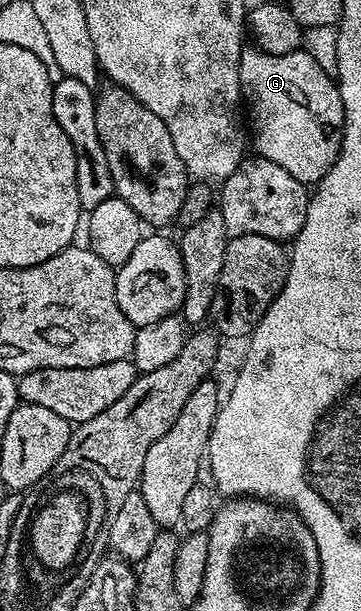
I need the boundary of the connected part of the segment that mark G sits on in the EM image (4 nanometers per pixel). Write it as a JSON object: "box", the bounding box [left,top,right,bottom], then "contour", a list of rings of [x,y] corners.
{"box":[240,49,344,185],"contour":[[[305,49],[283,55],[243,50],[240,61],[242,98],[248,104],[248,123],[254,126],[252,147],[259,156],[276,161],[296,181],[317,185],[338,160],[344,127],[344,101],[337,82]]]}

